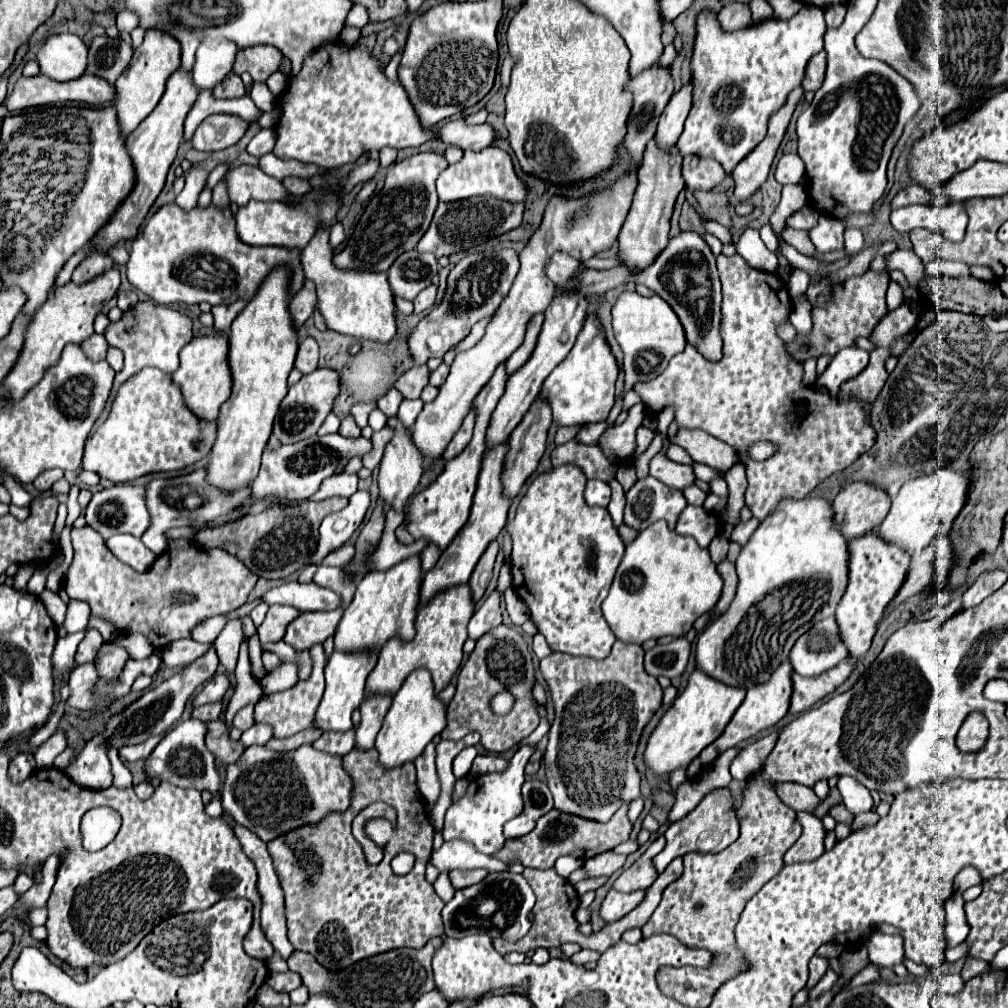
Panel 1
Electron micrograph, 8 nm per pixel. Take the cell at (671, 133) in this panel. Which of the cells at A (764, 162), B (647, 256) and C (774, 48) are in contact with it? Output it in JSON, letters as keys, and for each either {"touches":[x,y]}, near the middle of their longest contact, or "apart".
{"A":"apart","B":{"touches":[660,147]},"C":{"touches":[688,113]}}

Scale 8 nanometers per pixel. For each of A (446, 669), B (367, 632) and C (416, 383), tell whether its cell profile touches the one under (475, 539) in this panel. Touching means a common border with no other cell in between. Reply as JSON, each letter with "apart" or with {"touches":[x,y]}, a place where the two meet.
{"A":{"touches":[443,590]},"B":{"touches":[419,589]},"C":"apart"}

